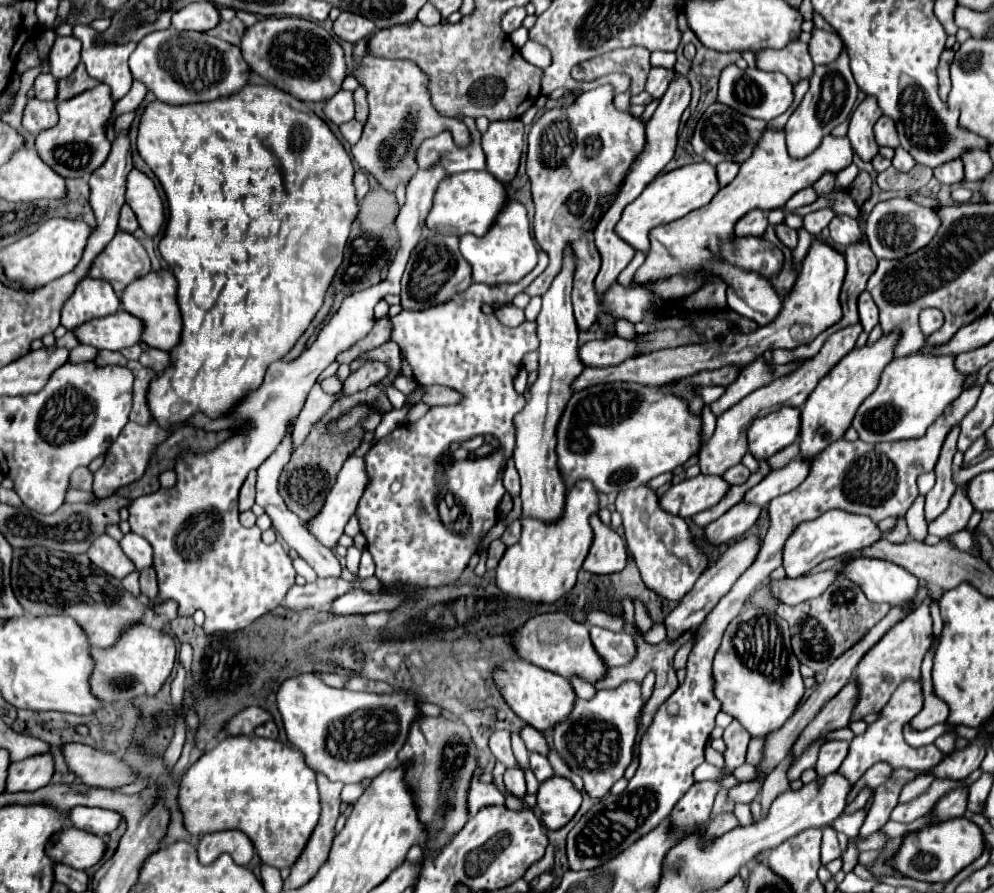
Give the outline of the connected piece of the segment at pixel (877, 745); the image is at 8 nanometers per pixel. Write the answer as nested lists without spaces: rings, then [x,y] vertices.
[[[904,680],[896,692],[890,696],[888,704],[880,710],[878,720],[868,724],[866,732],[860,736],[854,736],[850,742],[850,752],[846,760],[840,766],[840,774],[844,774],[852,784],[862,778],[862,774],[872,768],[878,762],[886,762],[892,768],[908,768],[908,770],[930,770],[936,764],[942,762],[944,754],[936,746],[924,746],[924,748],[912,748],[906,744],[902,730],[904,726],[922,710],[924,706],[924,694],[922,694],[922,682],[920,680]]]

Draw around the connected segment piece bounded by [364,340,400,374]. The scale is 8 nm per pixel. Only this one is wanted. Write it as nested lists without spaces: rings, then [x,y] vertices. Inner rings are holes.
[[[392,340],[386,342],[386,344],[382,344],[380,348],[374,348],[372,352],[366,352],[364,358],[372,358],[372,360],[380,360],[380,362],[388,364],[388,368],[394,374],[398,374],[398,370],[400,370],[400,348]]]

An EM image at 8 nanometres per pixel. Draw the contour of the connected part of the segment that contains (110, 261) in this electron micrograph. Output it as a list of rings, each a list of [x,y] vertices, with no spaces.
[[[118,230],[108,248],[96,256],[92,268],[88,270],[90,278],[100,278],[112,284],[114,292],[120,294],[132,280],[150,272],[150,258],[144,246],[128,232]]]

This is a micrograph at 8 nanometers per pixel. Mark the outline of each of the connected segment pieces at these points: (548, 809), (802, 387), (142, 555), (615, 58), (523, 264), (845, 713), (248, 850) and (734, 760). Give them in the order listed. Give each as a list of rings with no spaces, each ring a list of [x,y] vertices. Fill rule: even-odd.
[[[552,776],[538,788],[540,818],[548,830],[560,830],[566,826],[582,804],[582,794],[568,778]]]
[[[852,324],[848,328],[840,328],[836,330],[834,334],[830,334],[822,346],[822,350],[806,360],[800,368],[796,368],[796,372],[788,374],[788,376],[782,376],[780,380],[774,380],[758,390],[754,390],[752,394],[748,394],[744,400],[740,400],[738,404],[734,404],[732,408],[728,408],[724,414],[718,416],[718,422],[716,422],[716,432],[714,436],[708,440],[708,444],[700,450],[700,468],[702,468],[702,474],[722,476],[728,468],[740,464],[742,456],[748,452],[748,442],[744,436],[744,432],[748,432],[748,428],[752,426],[752,422],[760,416],[766,416],[782,406],[796,406],[800,408],[806,398],[812,394],[812,390],[816,388],[816,384],[820,382],[820,378],[824,378],[836,362],[840,362],[856,344],[856,338],[860,336],[862,332],[862,326],[860,324]]]
[[[128,532],[122,542],[120,542],[120,548],[124,550],[124,554],[134,562],[134,566],[138,570],[144,570],[144,568],[150,568],[152,566],[152,546],[150,542],[146,542],[142,536],[134,534],[134,532]]]
[[[626,48],[626,50],[612,50],[604,56],[596,56],[588,62],[578,64],[572,70],[572,78],[580,82],[592,82],[602,74],[622,72],[632,78],[632,94],[640,94],[646,84],[646,76],[650,72],[650,52],[646,48]]]
[[[510,200],[510,204],[504,204],[504,208],[500,210],[496,224],[492,224],[492,228],[484,236],[460,236],[460,252],[472,264],[474,282],[494,286],[502,282],[518,282],[520,278],[524,278],[538,262],[538,250],[530,232],[526,208],[518,200]]]
[[[852,680],[820,710],[820,716],[816,716],[816,720],[812,720],[812,724],[808,724],[808,728],[804,728],[804,732],[798,736],[794,744],[794,758],[800,756],[804,748],[818,736],[836,728],[844,728],[852,716],[856,700],[858,700],[858,684]]]
[[[238,830],[202,836],[196,850],[198,850],[198,860],[204,866],[212,864],[220,854],[230,854],[232,860],[240,866],[248,864],[250,858],[254,856],[252,842],[248,840],[248,836],[244,836],[244,832],[238,832]]]
[[[732,722],[724,730],[724,742],[726,742],[726,752],[724,752],[724,768],[722,774],[730,776],[734,768],[744,764],[746,758],[746,748],[750,742],[750,734],[740,726],[740,722]]]

